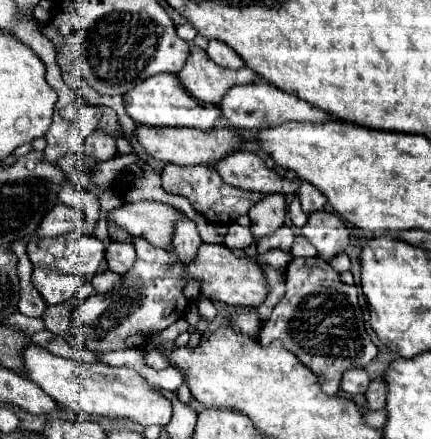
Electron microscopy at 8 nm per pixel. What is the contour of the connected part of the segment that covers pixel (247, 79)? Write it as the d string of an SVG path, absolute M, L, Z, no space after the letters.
M191 46L187 66L177 76L191 96L195 96L203 102L211 102L215 106L221 104L221 100L229 88L241 86L241 84L253 84L259 80L259 74L255 74L247 66L239 68L239 70L229 70L229 68L217 66L197 46Z

